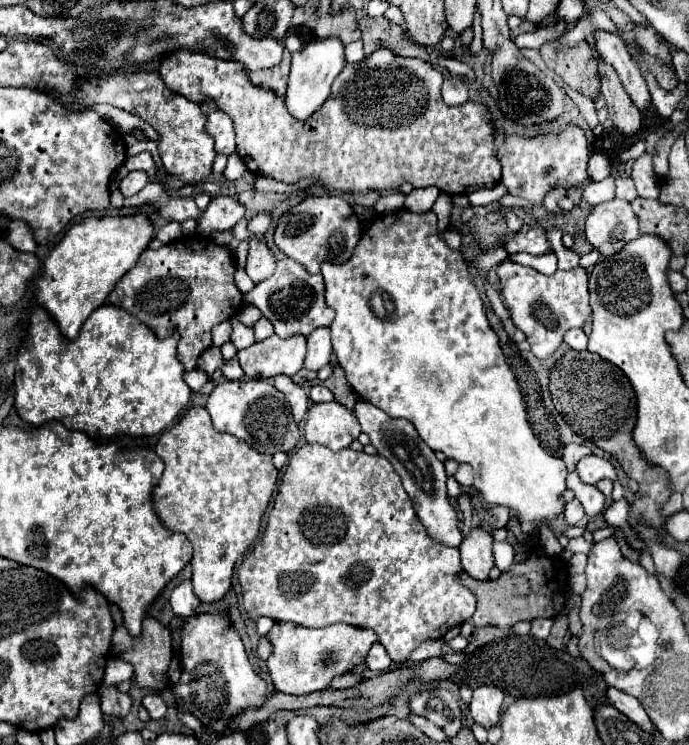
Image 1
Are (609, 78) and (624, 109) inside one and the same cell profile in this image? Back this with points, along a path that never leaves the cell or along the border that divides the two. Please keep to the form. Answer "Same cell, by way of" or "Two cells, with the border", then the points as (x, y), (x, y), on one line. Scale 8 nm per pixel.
Same cell, by way of (618, 92)

